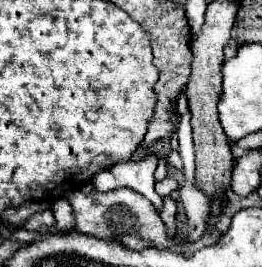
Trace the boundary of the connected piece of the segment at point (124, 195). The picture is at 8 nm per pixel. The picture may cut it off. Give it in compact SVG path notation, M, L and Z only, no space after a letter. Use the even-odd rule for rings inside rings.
M118 188L112 192L98 192L92 190L90 194L84 194L80 190L68 192L66 200L70 202L72 210L74 210L74 228L82 234L90 234L90 236L98 236L98 238L112 238L122 242L124 246L132 248L132 250L144 250L144 248L170 248L176 250L182 244L182 238L170 240L166 230L164 230L164 222L160 220L160 216L156 214L154 206L138 192L128 190L128 188Z

